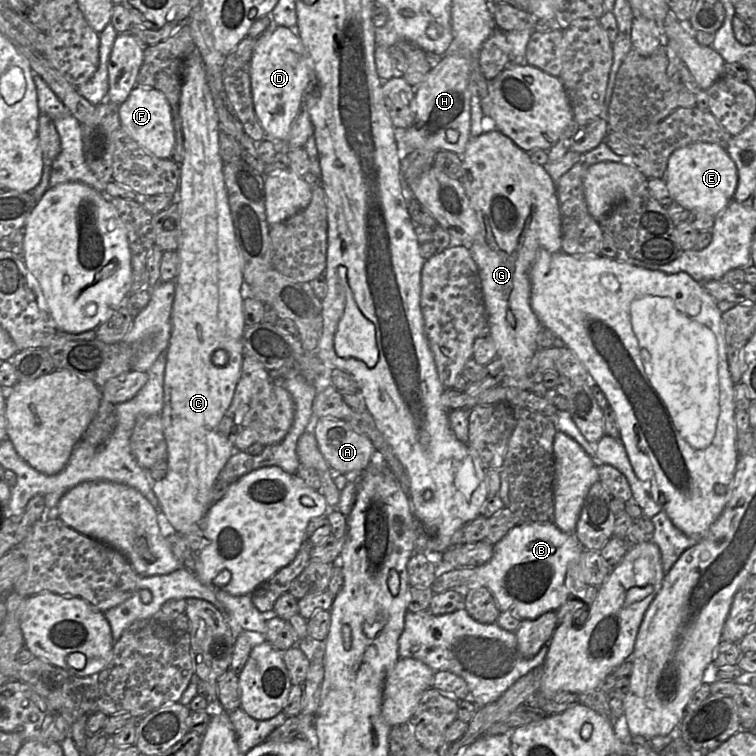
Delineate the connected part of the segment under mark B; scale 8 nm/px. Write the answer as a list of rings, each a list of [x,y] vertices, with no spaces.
[[[554,523],[518,524],[494,545],[490,561],[478,567],[455,568],[439,574],[431,590],[434,594],[455,590],[466,595],[472,588],[485,587],[492,593],[500,612],[509,611],[521,620],[534,620],[546,612],[557,611],[568,598],[586,588],[582,570],[583,551],[575,534],[561,531]]]

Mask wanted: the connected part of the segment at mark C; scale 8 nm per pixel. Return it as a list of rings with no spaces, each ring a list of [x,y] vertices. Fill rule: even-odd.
[[[197,47],[183,64],[179,115],[184,136],[184,159],[180,164],[180,183],[176,197],[181,215],[181,234],[177,249],[180,268],[175,279],[172,330],[167,349],[164,406],[161,413],[168,450],[168,472],[165,478],[154,481],[153,491],[159,501],[161,513],[177,533],[184,534],[192,524],[199,524],[206,517],[212,505],[214,484],[232,455],[234,445],[220,432],[220,422],[232,404],[242,374],[245,356],[243,334],[246,328],[243,301],[247,297],[242,289],[243,260],[228,202],[224,162],[220,155],[219,120],[205,66]],[[217,350],[227,353],[226,365],[219,366],[214,362],[213,355]]]

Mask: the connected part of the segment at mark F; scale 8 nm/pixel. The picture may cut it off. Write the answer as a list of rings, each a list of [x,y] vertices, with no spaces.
[[[136,85],[125,102],[119,105],[121,127],[144,149],[160,159],[171,159],[175,146],[175,131],[170,104],[165,95],[152,86]]]

